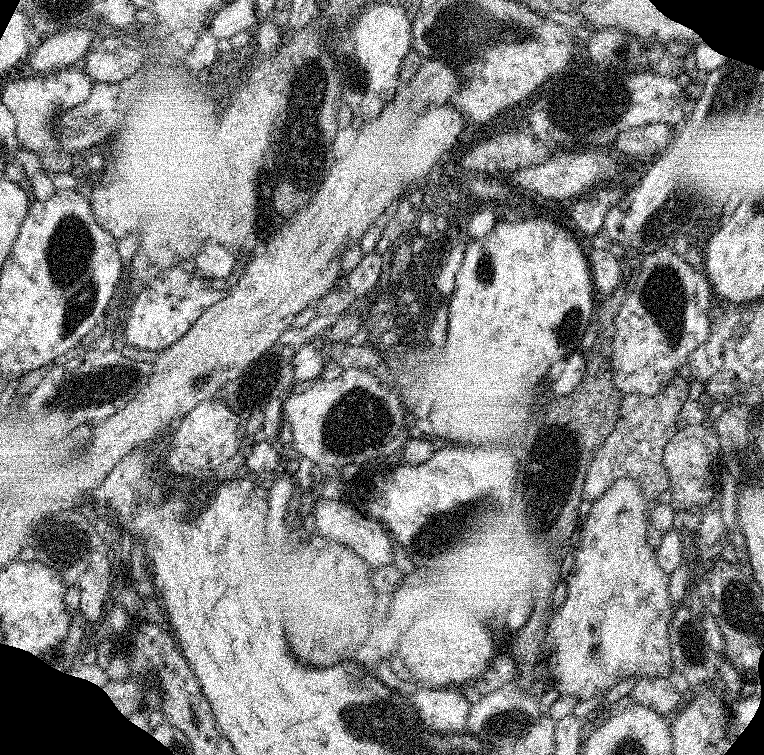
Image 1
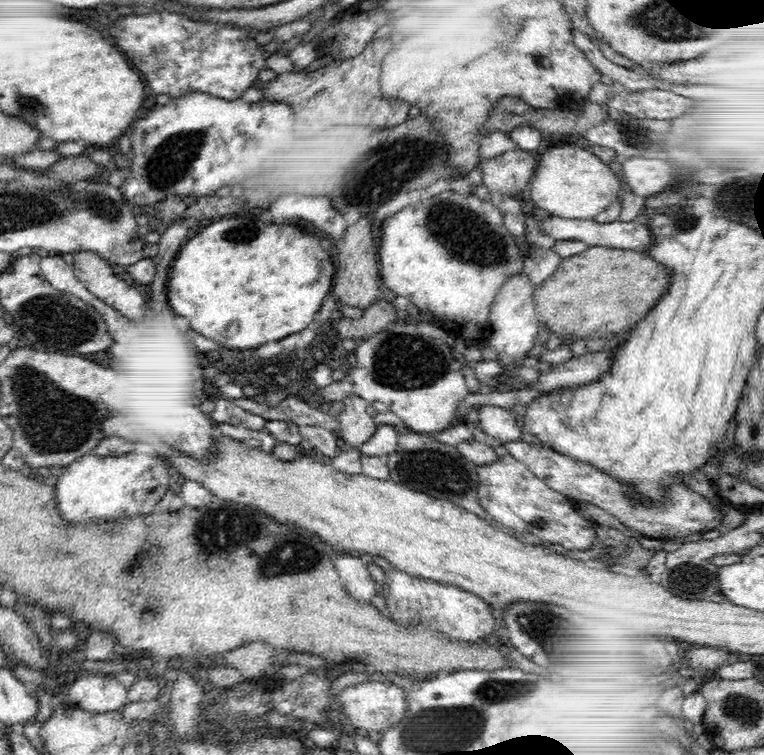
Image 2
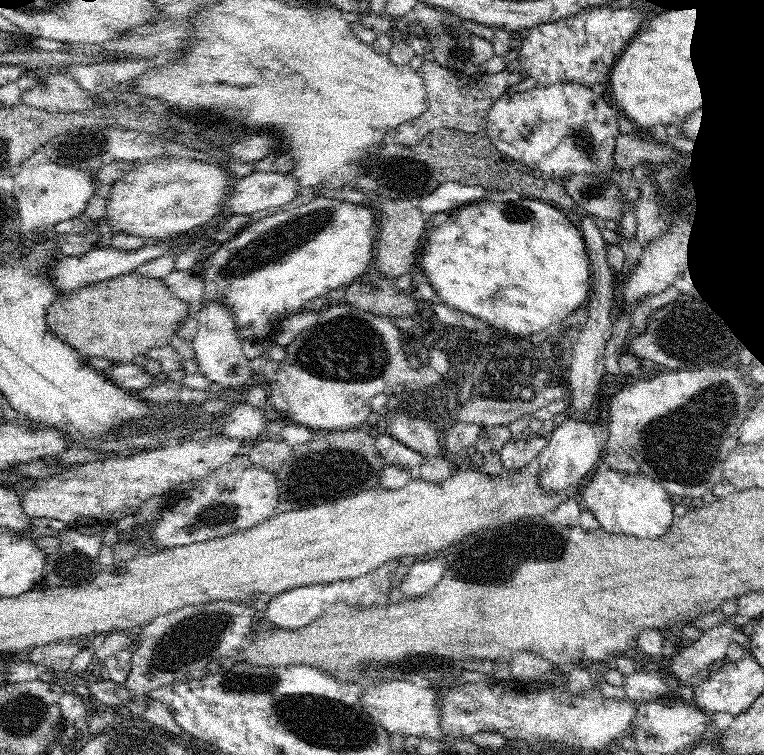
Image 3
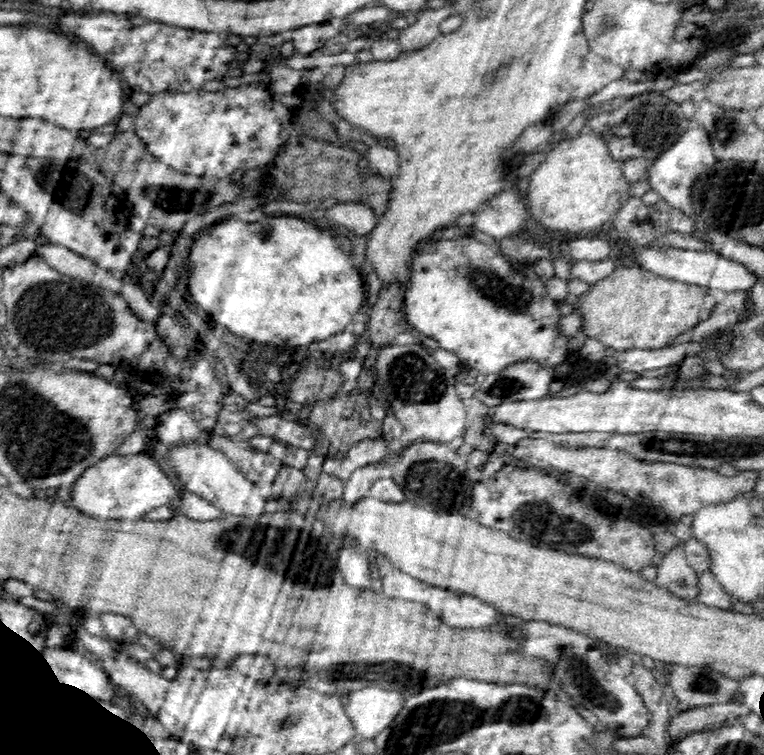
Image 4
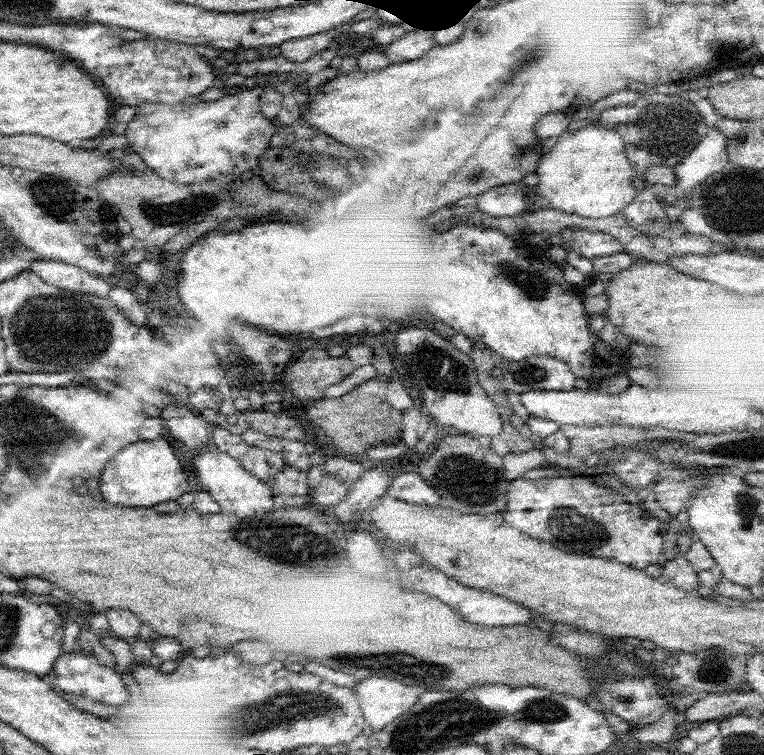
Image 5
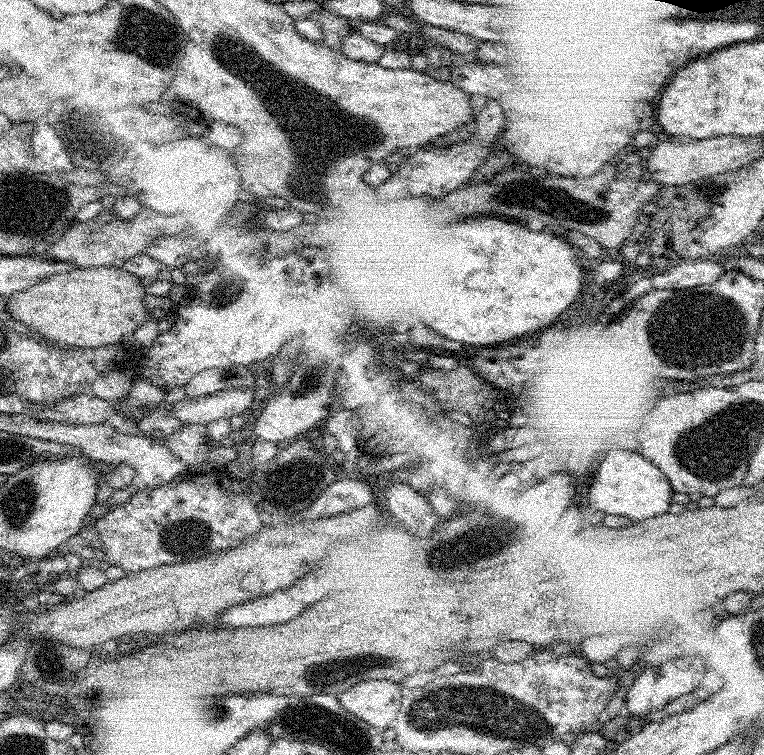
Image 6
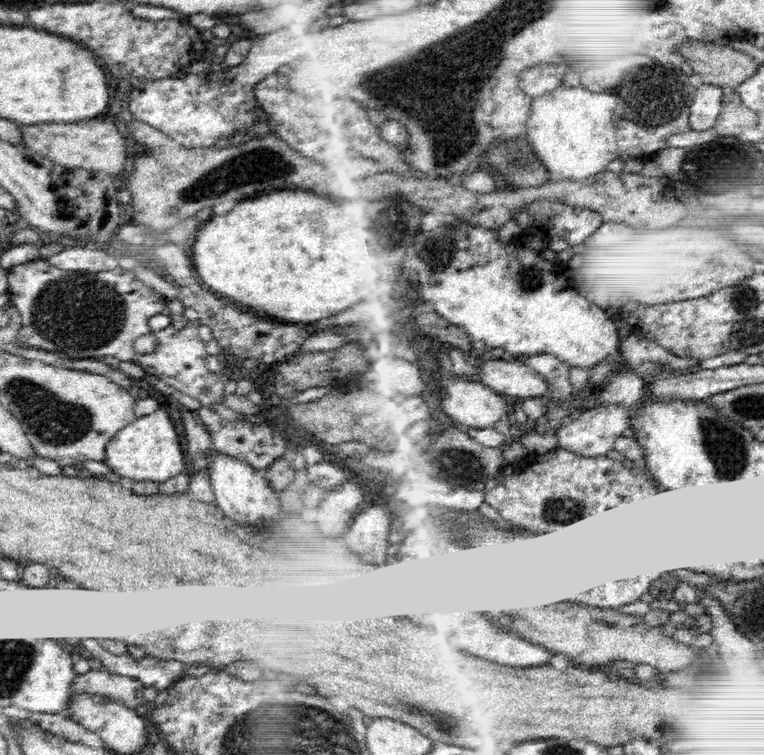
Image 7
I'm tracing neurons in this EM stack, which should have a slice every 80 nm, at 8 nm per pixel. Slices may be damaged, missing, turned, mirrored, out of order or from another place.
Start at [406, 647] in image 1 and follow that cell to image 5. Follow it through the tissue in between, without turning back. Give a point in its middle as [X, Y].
[588, 174]

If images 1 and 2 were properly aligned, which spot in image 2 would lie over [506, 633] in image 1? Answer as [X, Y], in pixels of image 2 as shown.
[544, 144]

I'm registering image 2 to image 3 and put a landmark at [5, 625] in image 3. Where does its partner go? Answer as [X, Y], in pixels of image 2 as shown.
[756, 628]

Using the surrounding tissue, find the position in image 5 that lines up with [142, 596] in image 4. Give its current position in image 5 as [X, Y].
[151, 592]

